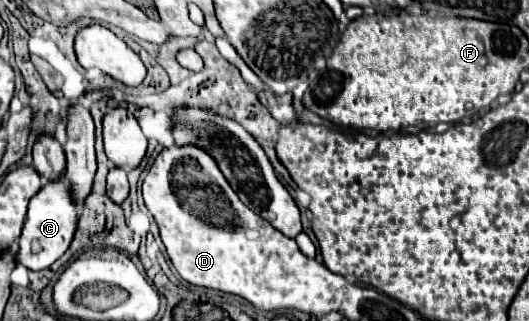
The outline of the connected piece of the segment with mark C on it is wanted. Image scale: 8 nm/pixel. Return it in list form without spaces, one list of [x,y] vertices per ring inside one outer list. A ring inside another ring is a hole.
[[[59,177],[57,181],[45,181],[39,193],[29,201],[27,221],[19,237],[17,263],[33,271],[41,271],[53,265],[69,249],[73,235],[77,231],[77,221],[79,221],[79,207],[73,201],[69,183],[63,181],[63,177]]]

